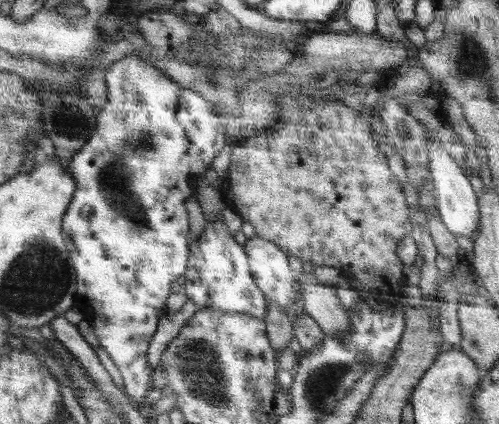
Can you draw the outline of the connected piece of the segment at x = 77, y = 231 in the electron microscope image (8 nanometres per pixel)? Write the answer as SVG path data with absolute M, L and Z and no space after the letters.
M137 56L107 68L105 86L109 102L99 108L93 106L97 128L71 162L71 176L77 182L77 190L63 230L79 276L79 296L85 298L85 304L77 306L81 306L81 312L95 326L103 350L107 350L119 368L125 394L133 398L135 404L145 404L145 394L151 390L147 350L159 320L169 314L165 312L165 302L171 294L171 282L185 274L185 258L189 258L185 202L197 200L193 178L203 178L203 172L225 146L225 136L211 102L195 92L183 90L163 76L161 70Z

